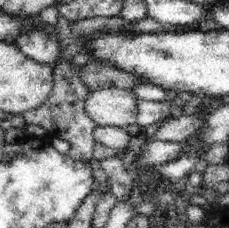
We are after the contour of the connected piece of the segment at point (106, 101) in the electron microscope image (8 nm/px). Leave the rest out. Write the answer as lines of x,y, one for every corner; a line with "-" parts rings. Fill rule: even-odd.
102,88
86,96
86,114
96,126
135,129
139,98
126,88

